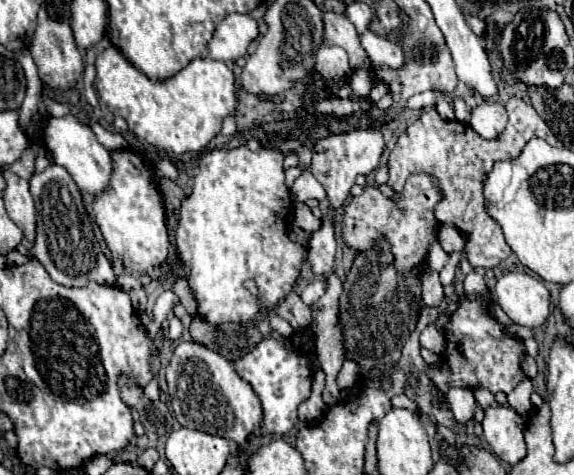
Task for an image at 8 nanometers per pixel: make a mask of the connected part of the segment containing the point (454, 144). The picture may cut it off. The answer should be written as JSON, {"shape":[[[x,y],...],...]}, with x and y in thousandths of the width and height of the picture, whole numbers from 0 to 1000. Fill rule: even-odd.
{"shape":[[[889,208],[882,217],[882,234],[885,234],[885,263],[878,280],[871,280],[864,293],[843,293],[819,263],[805,255],[770,251],[763,234],[753,225],[739,234],[732,251],[707,272],[707,280],[693,293],[676,335],[676,356],[679,356],[676,389],[686,402],[700,402],[707,377],[718,364],[749,364],[767,381],[774,419],[760,440],[760,461],[770,474],[784,474],[805,491],[808,533],[826,566],[857,566],[892,533],[892,524],[878,507],[875,482],[843,444],[840,368],[854,360],[861,339],[892,335],[895,326],[902,326],[902,318],[927,288],[941,288],[958,305],[972,301],[969,284],[955,272],[955,263],[944,255],[944,246],[930,234],[927,221],[913,217],[909,208]]]}

